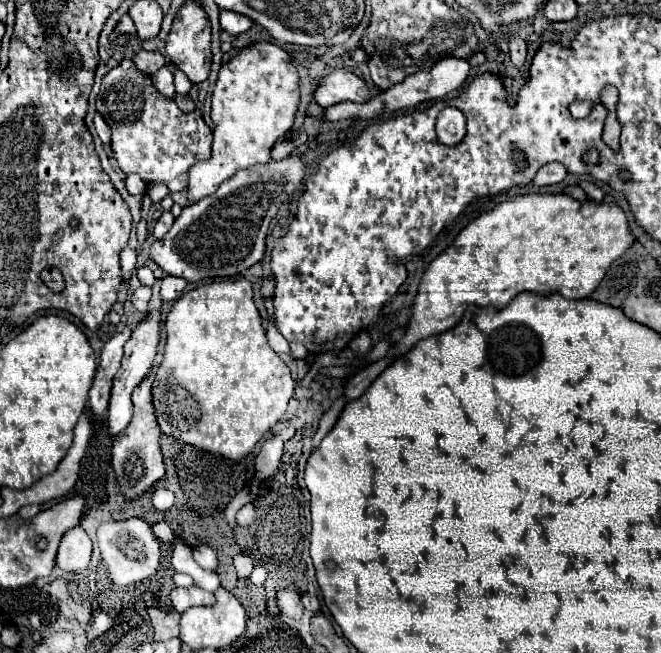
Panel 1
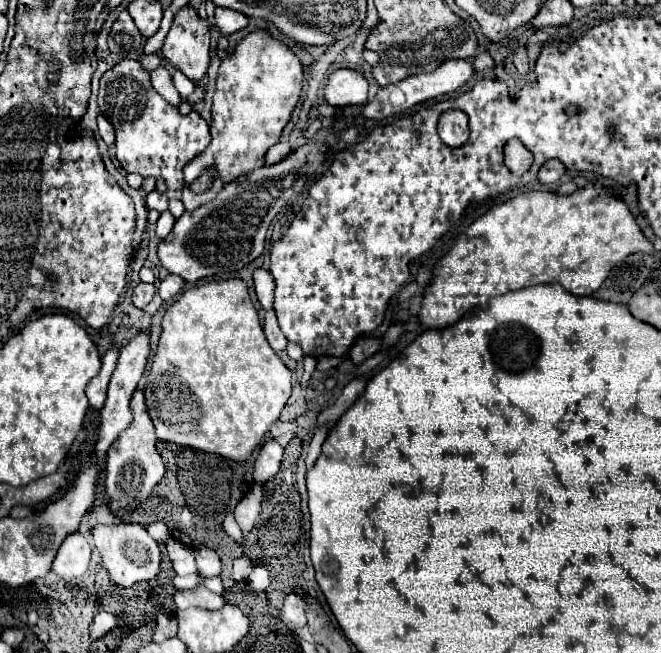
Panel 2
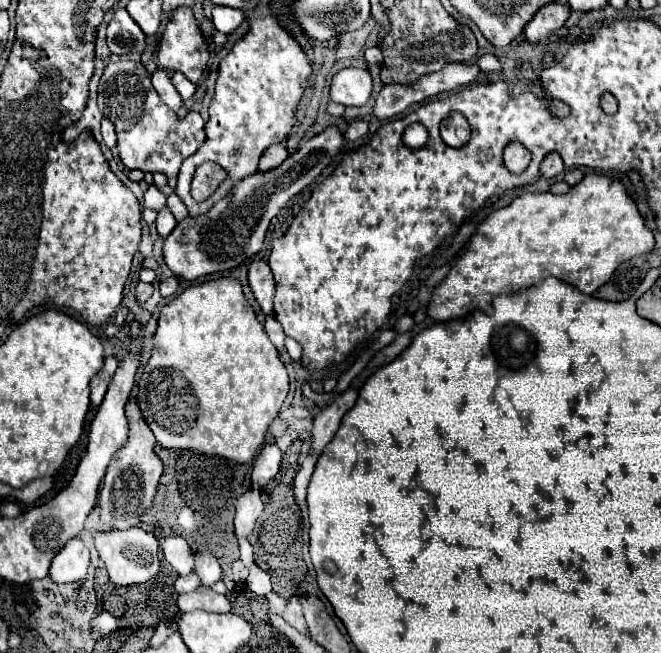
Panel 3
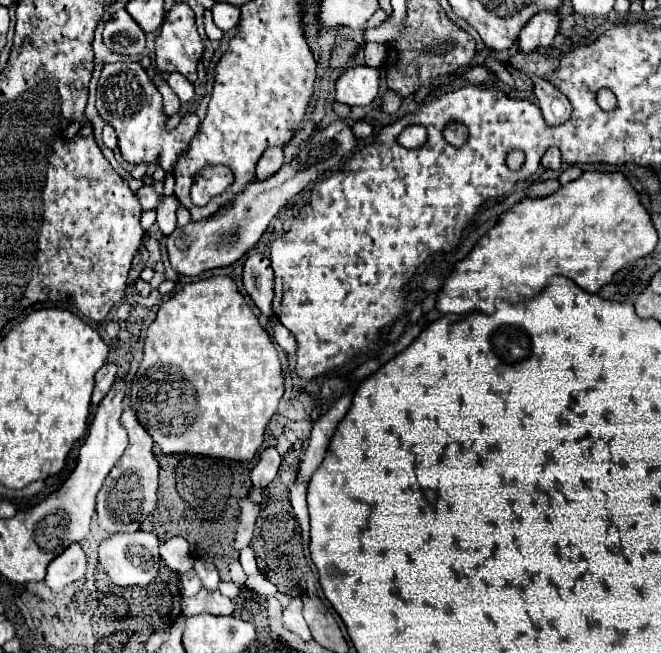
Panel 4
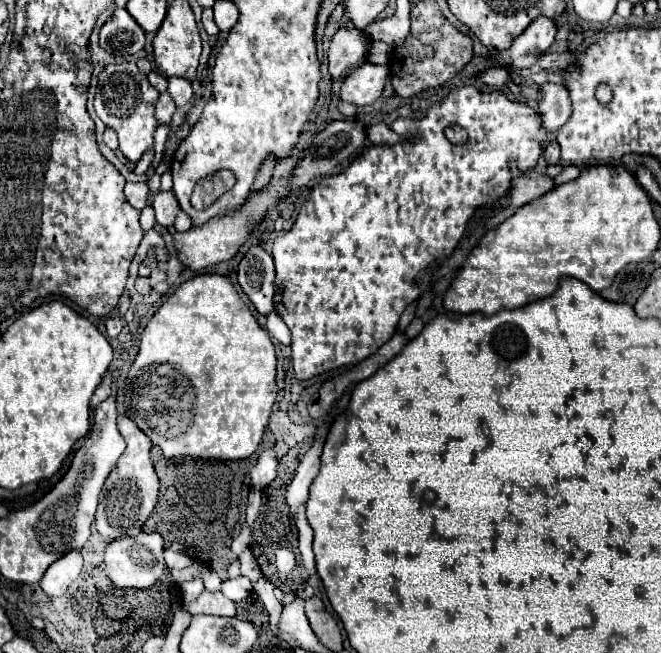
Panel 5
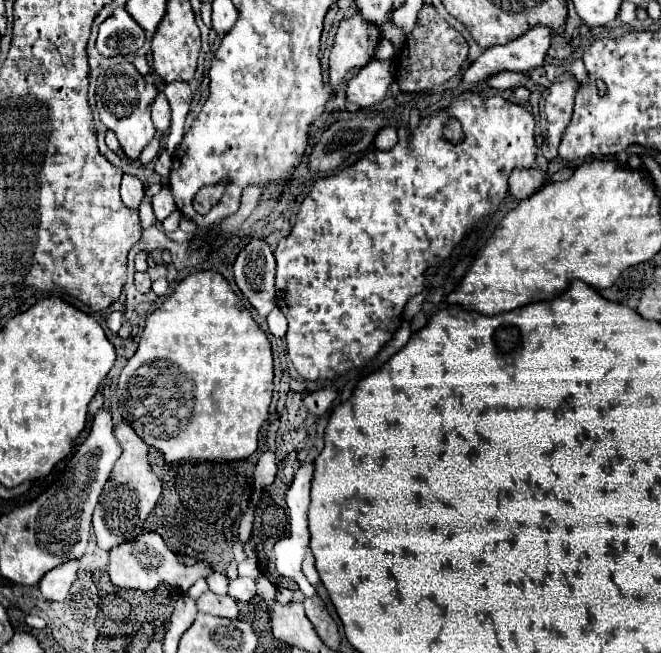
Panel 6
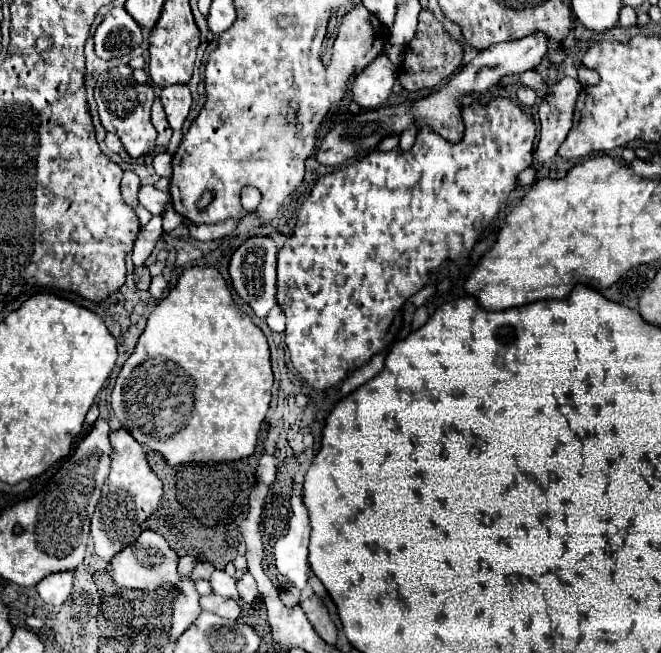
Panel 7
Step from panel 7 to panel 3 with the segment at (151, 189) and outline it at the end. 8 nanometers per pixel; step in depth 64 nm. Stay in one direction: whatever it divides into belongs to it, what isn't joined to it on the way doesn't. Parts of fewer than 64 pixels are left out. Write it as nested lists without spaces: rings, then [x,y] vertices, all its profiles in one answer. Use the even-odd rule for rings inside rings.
[[[164,206],[160,212],[158,212],[158,220],[156,220],[156,230],[162,238],[166,238],[174,228],[176,228],[176,218],[172,214],[172,210],[168,206]]]

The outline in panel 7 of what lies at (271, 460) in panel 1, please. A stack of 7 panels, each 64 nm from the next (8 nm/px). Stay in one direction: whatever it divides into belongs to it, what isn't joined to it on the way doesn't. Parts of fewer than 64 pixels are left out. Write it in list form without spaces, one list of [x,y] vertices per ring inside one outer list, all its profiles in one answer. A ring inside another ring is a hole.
[[[264,454],[260,458],[260,466],[258,466],[258,472],[256,472],[257,482],[269,486],[274,482],[276,478],[276,466],[274,466],[274,456],[270,454]]]

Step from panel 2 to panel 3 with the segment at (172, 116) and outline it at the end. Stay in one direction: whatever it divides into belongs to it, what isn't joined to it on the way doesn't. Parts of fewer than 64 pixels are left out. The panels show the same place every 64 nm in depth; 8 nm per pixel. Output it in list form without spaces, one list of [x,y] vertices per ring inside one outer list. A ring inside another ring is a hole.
[[[114,62],[104,68],[104,74],[98,84],[98,108],[100,108],[102,116],[108,118],[116,128],[118,156],[124,162],[124,166],[130,170],[140,168],[144,172],[164,172],[168,176],[170,188],[176,186],[178,168],[184,162],[184,158],[194,154],[200,148],[200,144],[204,142],[202,116],[198,112],[188,112],[188,116],[178,120],[176,114],[160,100],[158,92],[154,90],[154,86],[150,82],[150,74],[146,72],[146,68],[140,62]]]

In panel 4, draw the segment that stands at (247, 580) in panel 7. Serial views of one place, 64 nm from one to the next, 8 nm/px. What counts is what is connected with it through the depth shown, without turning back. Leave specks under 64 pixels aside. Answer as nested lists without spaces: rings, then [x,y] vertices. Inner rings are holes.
[[[221,581],[218,590],[220,593],[230,599],[234,599],[244,590],[244,584],[238,584],[238,582],[223,582]]]

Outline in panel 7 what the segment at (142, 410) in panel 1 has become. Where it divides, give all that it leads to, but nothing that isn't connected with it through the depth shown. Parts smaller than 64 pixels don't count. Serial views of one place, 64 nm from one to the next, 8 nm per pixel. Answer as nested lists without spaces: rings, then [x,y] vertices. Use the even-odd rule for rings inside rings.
[[[124,428],[112,432],[110,444],[112,444],[110,474],[106,478],[106,484],[102,486],[102,496],[92,516],[94,550],[106,562],[112,562],[112,558],[120,550],[124,550],[124,546],[132,544],[140,536],[142,522],[158,508],[158,502],[162,498],[162,482],[150,470],[144,448],[130,436],[130,432]]]

